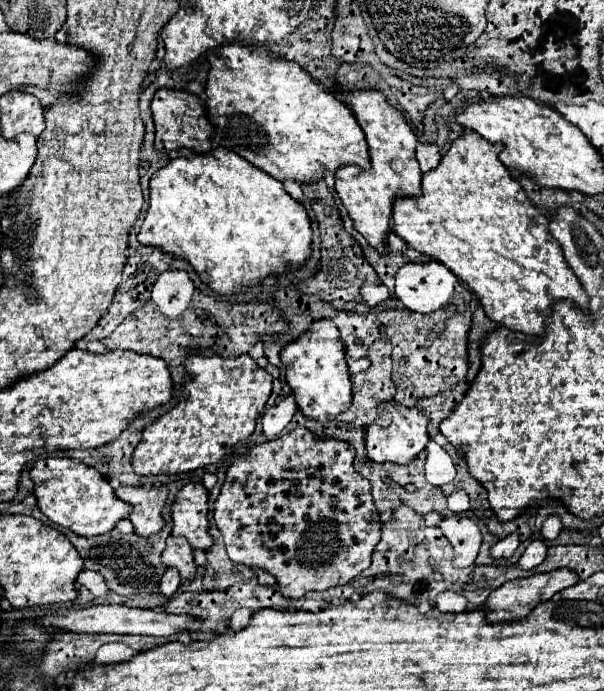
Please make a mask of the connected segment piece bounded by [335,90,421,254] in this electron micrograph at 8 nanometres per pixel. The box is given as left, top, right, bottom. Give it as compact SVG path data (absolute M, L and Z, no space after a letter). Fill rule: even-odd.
M377 90L363 92L343 92L343 100L351 106L355 118L359 120L363 132L367 134L371 170L363 172L357 166L345 166L335 172L335 190L347 208L355 230L381 254L387 250L387 238L391 230L393 202L397 196L419 198L421 196L421 170L415 158L417 136L407 124L407 118L401 110L389 106L385 96Z

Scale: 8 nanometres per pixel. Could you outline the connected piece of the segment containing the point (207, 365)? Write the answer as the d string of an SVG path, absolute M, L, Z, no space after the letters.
M193 354L187 358L187 374L182 384L181 400L167 414L157 418L143 430L143 438L133 450L135 474L181 474L219 462L229 448L253 434L257 418L261 416L271 394L271 374L255 364L247 354L239 358L223 358L219 354Z

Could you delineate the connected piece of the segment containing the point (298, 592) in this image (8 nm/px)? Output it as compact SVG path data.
M295 428L293 432L289 434L283 434L275 440L269 440L265 444L257 444L253 446L245 456L239 456L227 470L227 478L221 486L221 494L219 498L215 500L215 524L217 528L221 530L223 534L223 540L225 540L225 546L227 546L227 554L233 562L237 564L245 564L249 568L263 568L265 572L273 574L277 578L277 584L281 588L281 594L285 598L291 598L291 600L297 600L297 598L303 598L307 592L311 590L327 590L327 588L333 588L333 586L341 586L341 584L347 584L351 582L355 576L359 576L369 564L371 564L371 552L375 548L375 544L379 542L381 538L381 522L379 522L379 512L375 510L375 504L373 504L373 498L371 498L371 484L355 472L353 468L353 458L355 458L355 450L351 446L347 446L347 442L341 442L341 440L333 440L333 438L327 438L327 440L321 440L317 438L315 434L311 434L307 428Z

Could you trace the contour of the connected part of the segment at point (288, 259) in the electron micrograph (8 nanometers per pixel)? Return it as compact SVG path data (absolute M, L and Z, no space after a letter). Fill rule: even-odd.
M217 148L209 156L193 154L189 150L179 150L179 154L191 156L175 158L151 176L149 208L137 234L141 244L157 246L163 252L171 252L173 256L187 260L199 274L201 282L223 296L237 296L259 286L267 276L287 274L305 266L313 252L311 220L305 206L293 200L279 180L227 148Z

